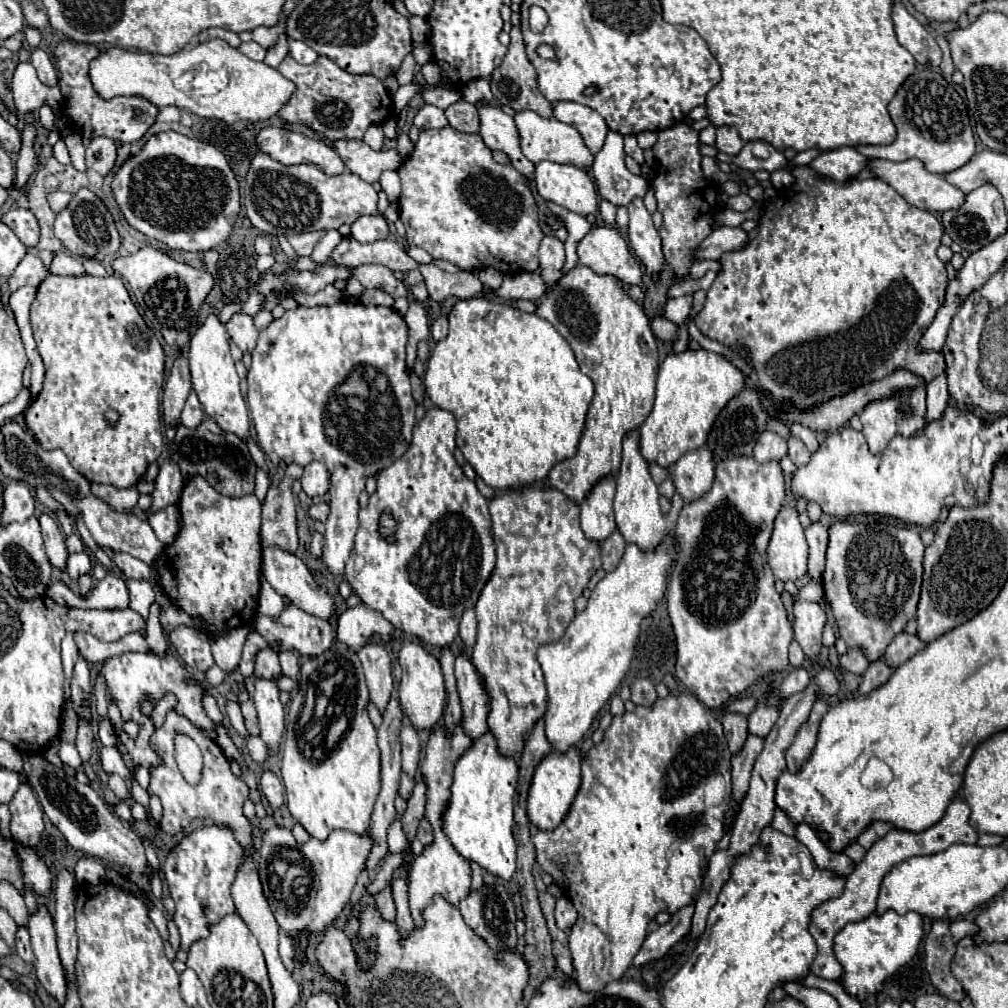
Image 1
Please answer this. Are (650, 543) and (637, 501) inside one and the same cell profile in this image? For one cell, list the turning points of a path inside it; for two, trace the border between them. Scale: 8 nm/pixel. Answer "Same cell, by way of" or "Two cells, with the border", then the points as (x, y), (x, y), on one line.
Same cell, by way of (644, 522)

